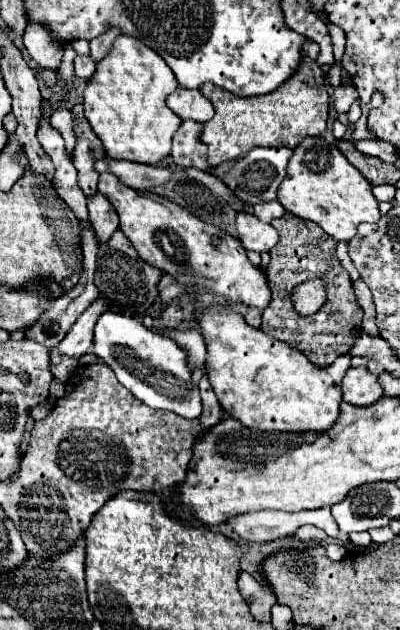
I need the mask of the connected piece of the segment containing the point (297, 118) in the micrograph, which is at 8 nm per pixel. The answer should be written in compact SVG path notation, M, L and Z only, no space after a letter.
M308 40L302 48L302 64L296 74L284 82L276 92L238 98L230 92L214 86L212 82L202 86L204 96L214 104L214 118L204 124L202 142L208 146L208 164L214 168L222 162L236 160L248 154L256 146L288 146L296 148L306 136L318 136L326 130L328 118L328 92L326 78L320 64L316 62L320 48L316 42Z

